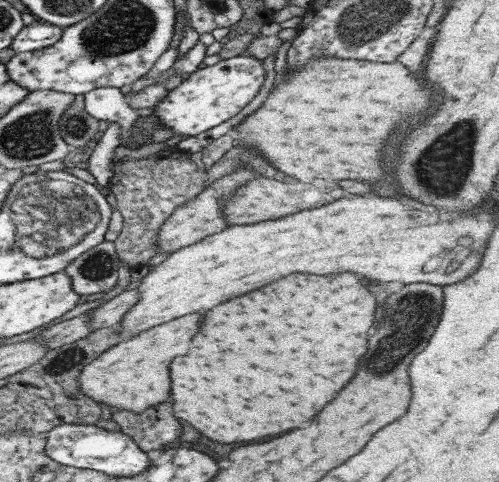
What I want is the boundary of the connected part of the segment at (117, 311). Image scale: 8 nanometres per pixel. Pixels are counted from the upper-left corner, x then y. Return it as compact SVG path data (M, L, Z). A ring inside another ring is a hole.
M138 289L122 291L112 299L88 311L90 330L116 325L138 300Z

